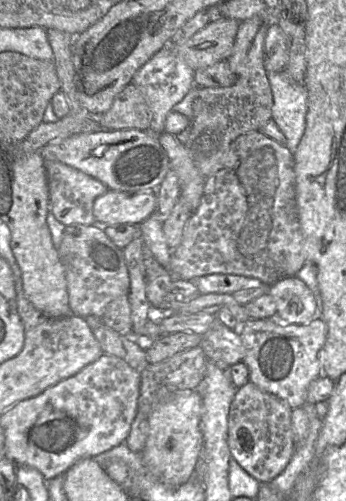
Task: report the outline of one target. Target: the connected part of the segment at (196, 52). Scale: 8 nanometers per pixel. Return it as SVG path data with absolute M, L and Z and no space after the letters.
M227 17L210 21L185 42L171 45L193 71L206 68L230 56L239 25Z

